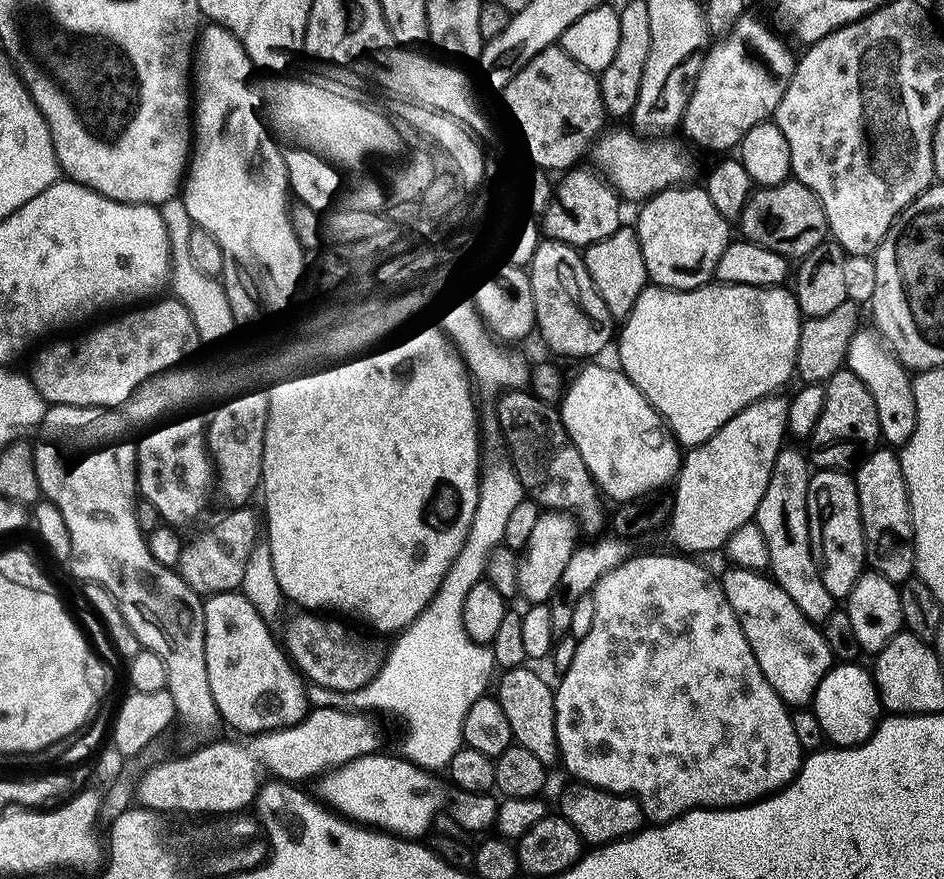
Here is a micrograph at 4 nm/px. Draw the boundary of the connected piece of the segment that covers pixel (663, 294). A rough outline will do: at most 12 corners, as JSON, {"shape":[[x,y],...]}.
{"shape":[[645,286],[619,371],[685,449],[781,391],[787,287]]}

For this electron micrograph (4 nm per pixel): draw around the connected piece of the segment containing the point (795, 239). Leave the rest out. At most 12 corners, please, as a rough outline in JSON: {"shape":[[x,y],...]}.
{"shape":[[795,178],[755,189],[743,239],[801,260],[827,239],[821,200]]}

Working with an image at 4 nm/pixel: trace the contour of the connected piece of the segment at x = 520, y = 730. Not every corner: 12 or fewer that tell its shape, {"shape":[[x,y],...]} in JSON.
{"shape":[[528,666],[494,688],[512,739],[555,765],[554,688]]}

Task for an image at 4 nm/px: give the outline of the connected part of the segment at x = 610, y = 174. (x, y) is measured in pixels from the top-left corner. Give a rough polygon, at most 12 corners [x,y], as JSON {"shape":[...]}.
{"shape":[[605,131],[595,167],[625,201],[683,185],[676,138]]}

